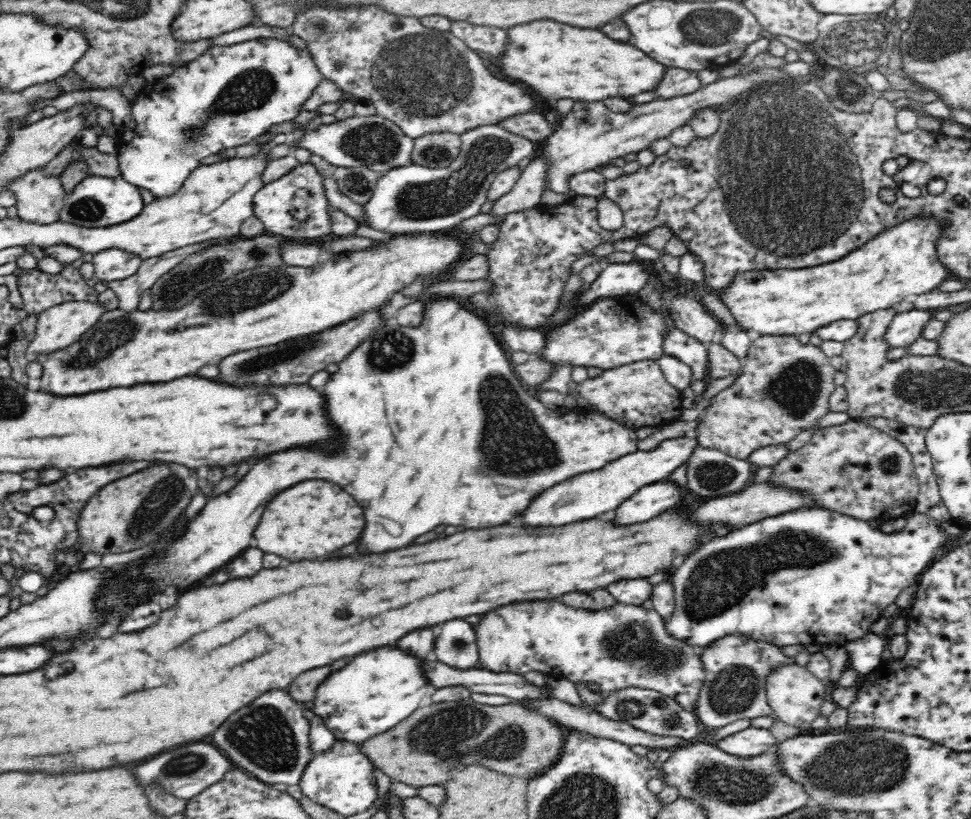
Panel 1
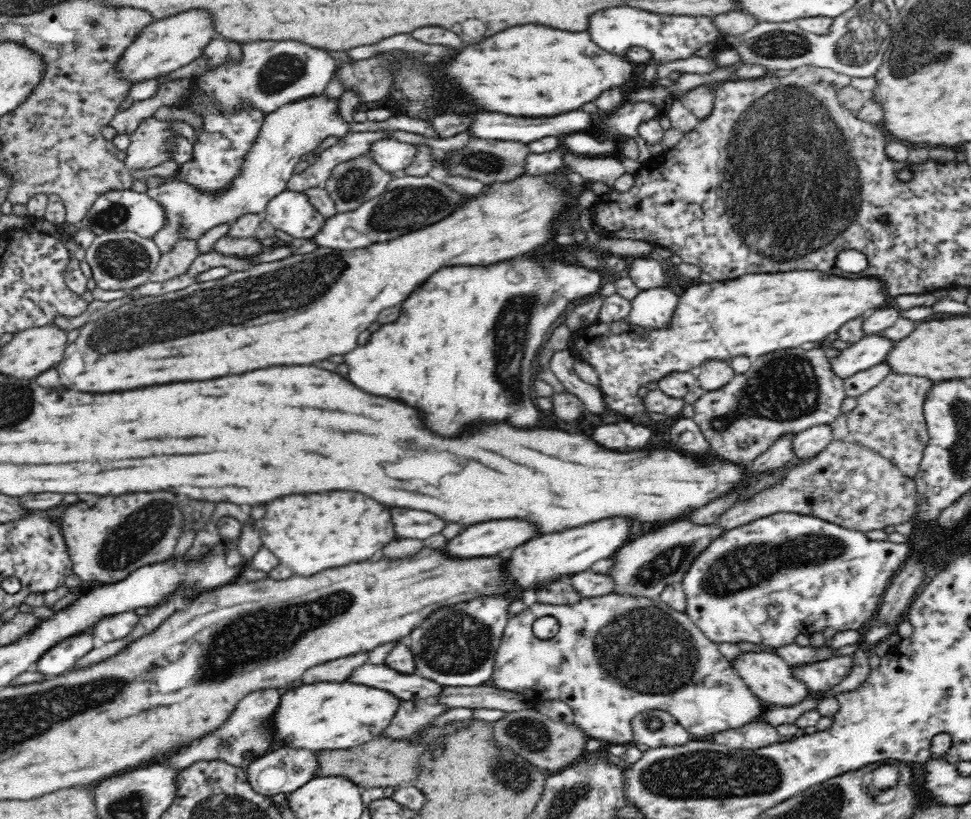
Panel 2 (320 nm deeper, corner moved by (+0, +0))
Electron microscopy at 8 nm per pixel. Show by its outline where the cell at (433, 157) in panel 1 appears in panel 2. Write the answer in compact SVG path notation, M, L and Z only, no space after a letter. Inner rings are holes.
M470 137L466 147L449 152L448 175L473 178L486 184L510 182L525 174L526 161L532 154L528 143L505 140L484 140Z

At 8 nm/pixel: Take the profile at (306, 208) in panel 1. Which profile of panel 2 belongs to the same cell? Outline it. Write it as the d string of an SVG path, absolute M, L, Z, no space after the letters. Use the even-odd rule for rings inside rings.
M292 190L272 198L264 212L264 220L292 238L312 239L326 219L310 204L306 195Z

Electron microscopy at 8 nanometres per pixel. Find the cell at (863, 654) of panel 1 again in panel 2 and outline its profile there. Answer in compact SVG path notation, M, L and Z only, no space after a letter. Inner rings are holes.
M852 656L832 657L802 666L791 666L793 678L806 685L808 692L824 693L839 685L851 672Z

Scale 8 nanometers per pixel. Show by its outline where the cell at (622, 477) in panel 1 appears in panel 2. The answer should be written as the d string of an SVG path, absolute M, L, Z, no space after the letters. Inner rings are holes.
M494 520L484 524L468 526L454 540L448 540L444 552L450 558L476 558L494 556L502 550L516 548L526 540L534 538L536 530L532 524L522 520Z

